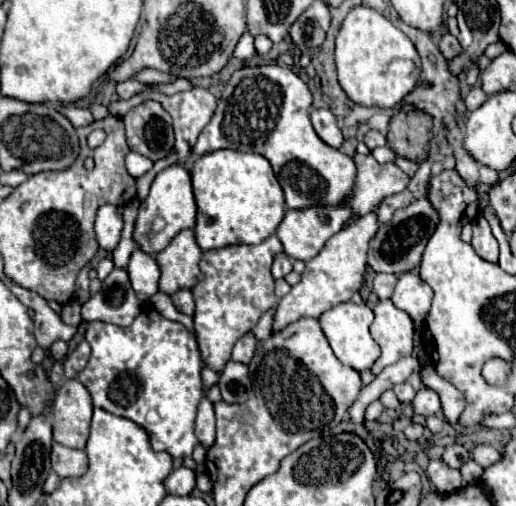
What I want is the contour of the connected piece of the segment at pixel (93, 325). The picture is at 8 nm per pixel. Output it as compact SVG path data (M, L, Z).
M145 308L127 328L119 328L107 322L89 322L85 338L91 344L91 356L77 380L89 390L93 406L103 408L115 416L123 416L141 426L145 432L149 432L149 442L155 452L167 452L173 458L191 456L193 448L199 444L195 436L195 416L197 404L203 398L201 354L195 336L183 324L163 318L153 308Z

